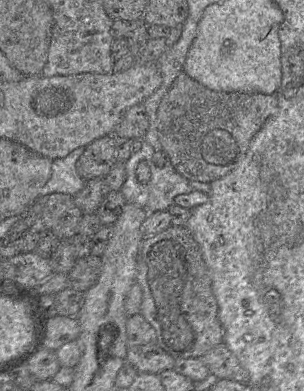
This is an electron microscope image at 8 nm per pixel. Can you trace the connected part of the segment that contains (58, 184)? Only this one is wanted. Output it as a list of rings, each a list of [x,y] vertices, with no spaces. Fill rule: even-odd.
[[[79,147],[65,157],[52,160],[51,176],[40,189],[39,197],[51,193],[64,193],[75,196],[83,189],[87,181],[78,174],[76,162],[84,150],[85,147]]]

